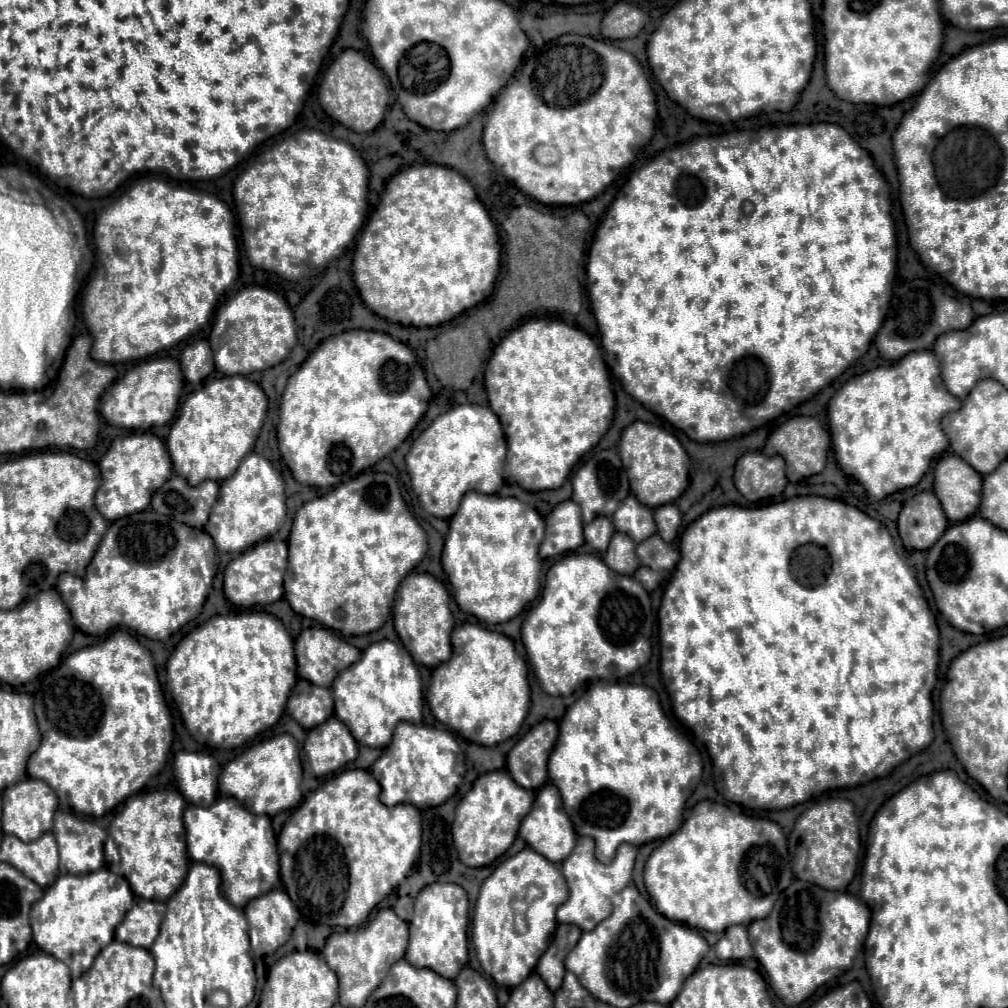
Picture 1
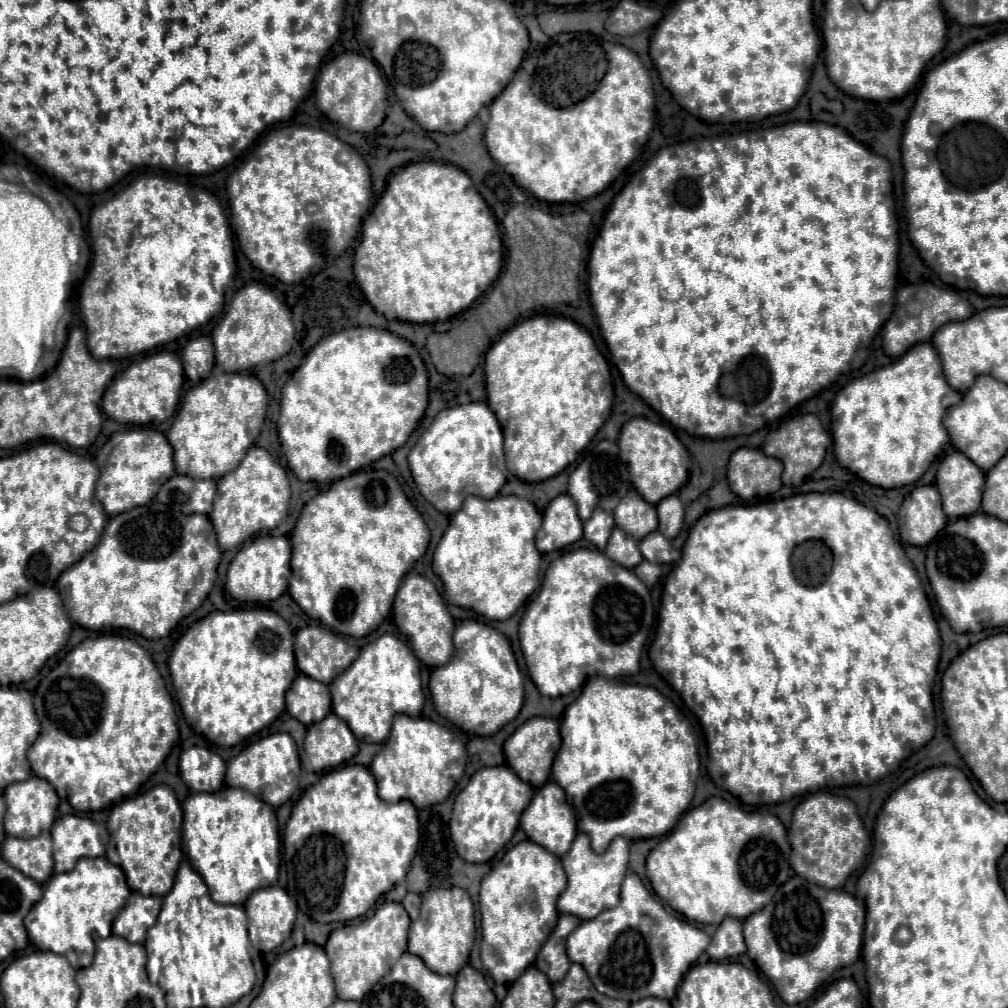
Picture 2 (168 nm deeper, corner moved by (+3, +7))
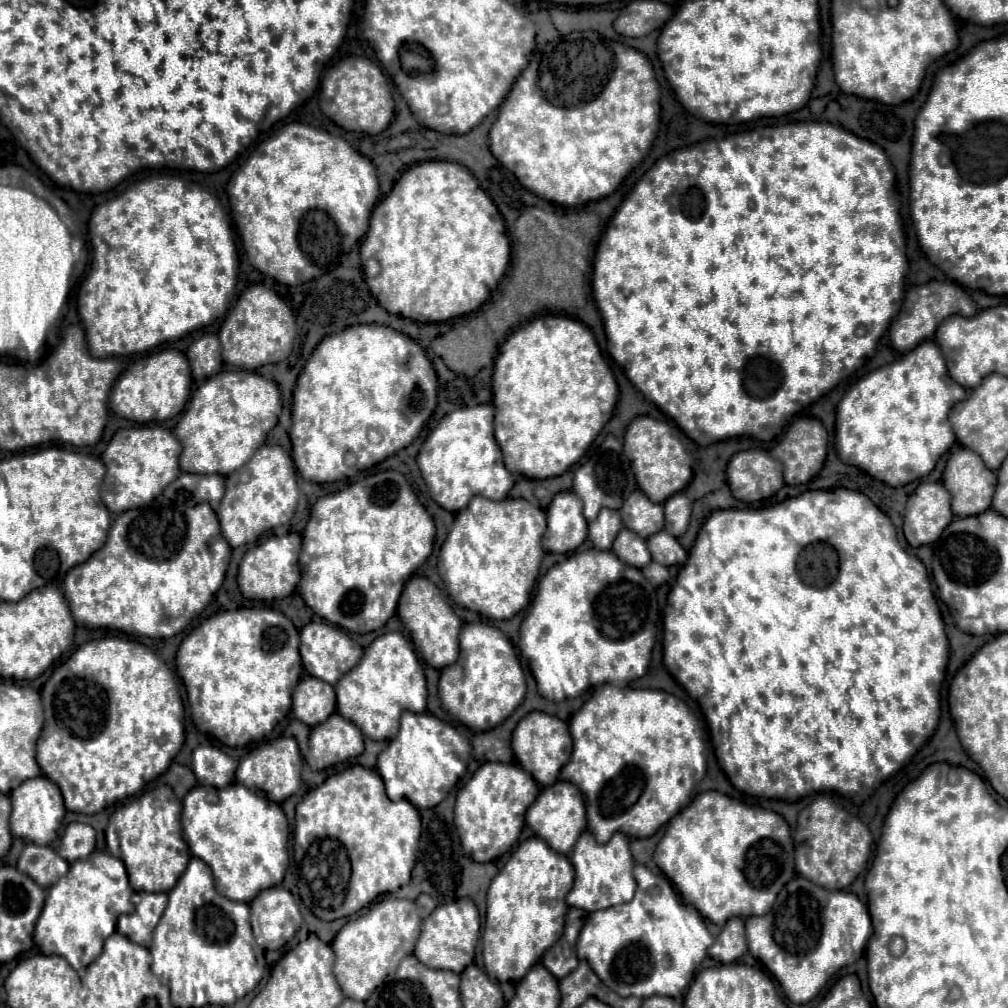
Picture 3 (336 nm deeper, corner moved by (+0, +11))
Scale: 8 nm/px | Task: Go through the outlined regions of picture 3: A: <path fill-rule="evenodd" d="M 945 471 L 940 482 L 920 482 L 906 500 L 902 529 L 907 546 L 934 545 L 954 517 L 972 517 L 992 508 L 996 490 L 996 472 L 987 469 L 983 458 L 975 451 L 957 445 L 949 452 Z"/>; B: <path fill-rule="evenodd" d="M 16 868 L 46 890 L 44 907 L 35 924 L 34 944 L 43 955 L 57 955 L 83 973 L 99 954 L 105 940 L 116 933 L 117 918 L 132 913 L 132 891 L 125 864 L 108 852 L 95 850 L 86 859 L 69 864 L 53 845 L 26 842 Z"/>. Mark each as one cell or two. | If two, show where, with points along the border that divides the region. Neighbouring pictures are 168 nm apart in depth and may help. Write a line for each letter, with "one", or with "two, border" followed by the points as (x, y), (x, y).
A: two, border (941, 481), (941, 484), (949, 493), (950, 509), (955, 516)
B: two, border (70, 864), (67, 871), (46, 890)

